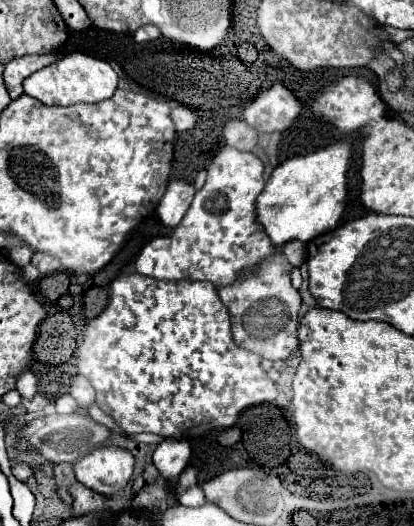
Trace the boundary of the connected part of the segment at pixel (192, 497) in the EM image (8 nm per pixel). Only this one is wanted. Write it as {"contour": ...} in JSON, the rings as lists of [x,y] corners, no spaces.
{"contour":[[[173,486],[173,488],[175,488],[175,494],[177,494],[179,504],[183,504],[183,506],[193,506],[193,508],[205,504],[205,496],[203,496],[203,490],[201,490],[199,486],[193,486],[193,488],[185,490],[185,492],[181,492],[177,486]]]}

